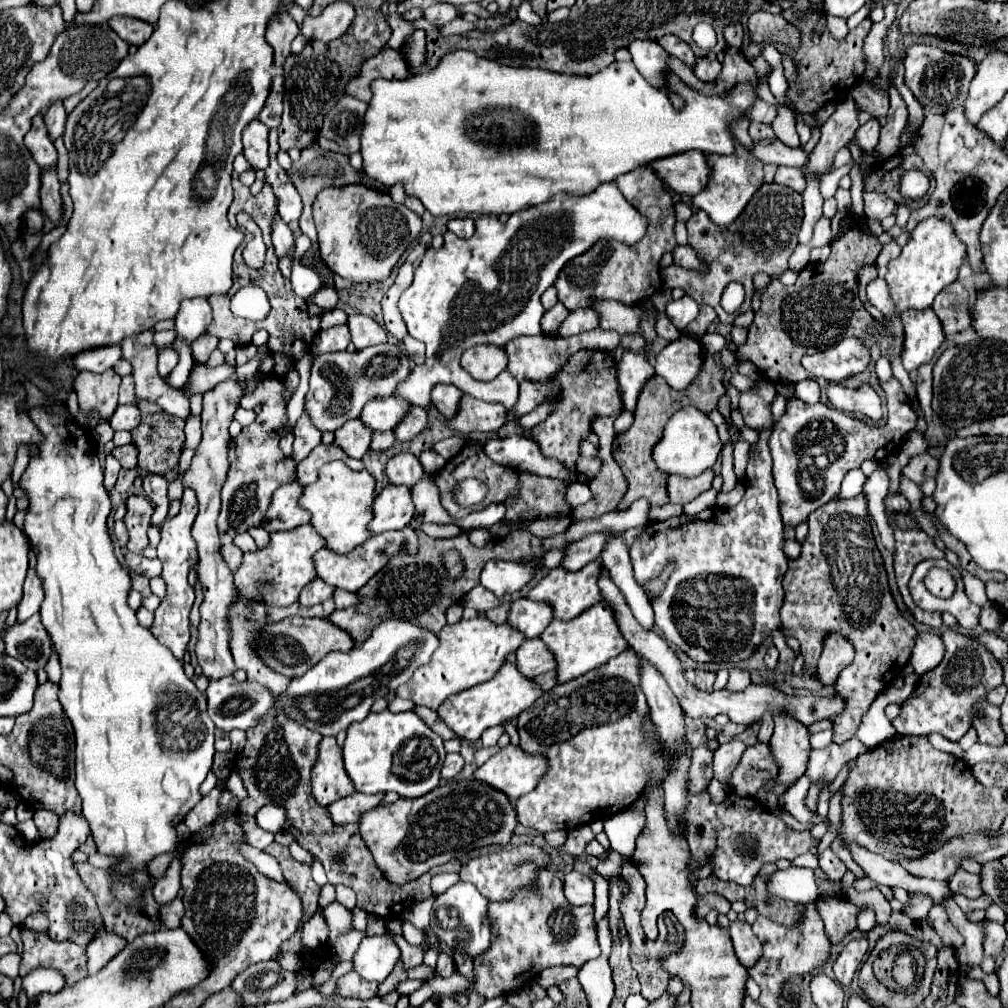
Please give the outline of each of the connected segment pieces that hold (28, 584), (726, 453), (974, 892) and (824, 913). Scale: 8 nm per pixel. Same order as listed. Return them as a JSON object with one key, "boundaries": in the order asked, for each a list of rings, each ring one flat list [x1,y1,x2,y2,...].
{"boundaries":[[[28,570,26,582,24,582,24,596,18,604,18,616,16,622,24,622,28,620,32,614,36,614,40,610,40,604,44,600,44,590,42,590,42,582,36,574,36,570]],[[730,426,730,432,732,432,732,442,722,448,722,488,728,488,728,492,736,486,736,474,734,474,734,468,732,468,732,448,734,448,734,442,736,442,738,428]],[[960,868,950,880,950,890,954,894,964,894,966,898,978,898,982,894,980,876,978,874,970,874,970,872]],[[822,894,816,900,816,910,824,922,828,940,840,944,848,932,856,930,856,918,864,908,846,900,844,894]]]}

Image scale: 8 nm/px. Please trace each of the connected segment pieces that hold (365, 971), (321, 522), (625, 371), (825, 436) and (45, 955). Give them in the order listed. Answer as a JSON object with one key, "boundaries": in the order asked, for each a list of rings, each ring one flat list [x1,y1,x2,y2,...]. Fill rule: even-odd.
{"boundaries":[[[390,934,366,936,354,954,354,970,370,982,382,982,394,970,398,960,400,948]],[[338,460,320,468,320,478,314,484,304,486,298,504,312,514,310,524,324,538,328,550,336,554,346,554,370,538,368,524,372,520,374,486,376,480,366,470,354,472]],[[630,350,624,352,624,358,618,364,618,388,622,394,624,408,628,412,634,412,640,388,652,374,654,368,650,366,650,362,646,362,644,352,630,352]],[[892,377,887,382,880,382,880,386,887,400,886,426,868,426,820,402,810,406,798,398,788,400,786,414,776,422,770,438,774,480,780,494,782,520,786,526,796,528,810,516,810,512,834,500,848,470,860,468,864,460,882,462,892,454,892,450,902,444,904,436,916,428,918,416,912,410,911,401,900,383],[820,478,824,482,824,488,820,488]],[[22,928,22,964,20,978,24,978,34,968,58,968,64,974,66,984,76,984,88,976,86,972,86,952,74,942,54,942,46,932,36,934]]]}

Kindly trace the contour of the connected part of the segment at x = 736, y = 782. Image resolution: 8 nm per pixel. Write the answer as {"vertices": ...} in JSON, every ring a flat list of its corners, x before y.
{"vertices":[[756,744,756,746,748,746,728,786,738,796,756,796,762,784,776,776,778,776,778,768,772,760,770,744]]}

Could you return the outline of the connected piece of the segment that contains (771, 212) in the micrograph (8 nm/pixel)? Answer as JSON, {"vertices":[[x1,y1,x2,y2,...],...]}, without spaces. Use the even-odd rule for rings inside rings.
{"vertices":[[776,182,762,184,756,196,752,196,748,208,728,226,728,228,716,228,706,212,698,210,692,214,692,218,686,222,688,226,688,244,696,250,696,254,704,260,706,270,704,272,692,272,686,268,670,270,662,268,662,280,668,288,682,288,688,296,692,296,698,304,708,304,716,310,722,324,732,326,736,320,736,314,726,314,720,306,720,296,726,284,740,282,746,288,746,302,738,312,752,310,752,276,760,270,768,272,772,278,780,276,788,270,788,258,798,246,798,230,802,226,804,210,802,210,802,196,794,192,792,188,784,188]]}

